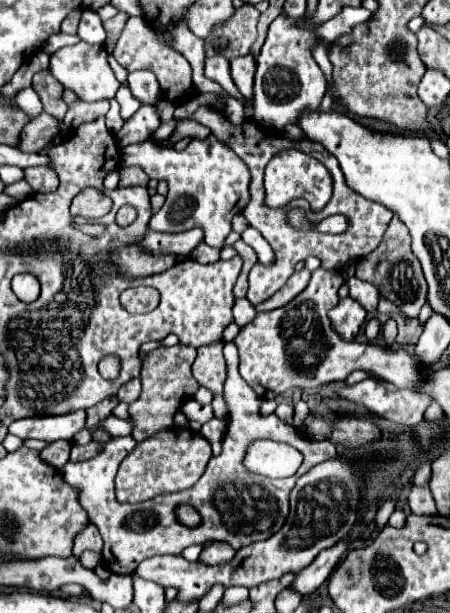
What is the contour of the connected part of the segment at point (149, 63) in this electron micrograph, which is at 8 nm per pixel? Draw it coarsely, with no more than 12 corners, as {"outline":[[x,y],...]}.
{"outline":[[130,18],[114,58],[128,72],[148,68],[162,90],[180,86],[188,102],[192,70],[154,40],[144,18]]}

